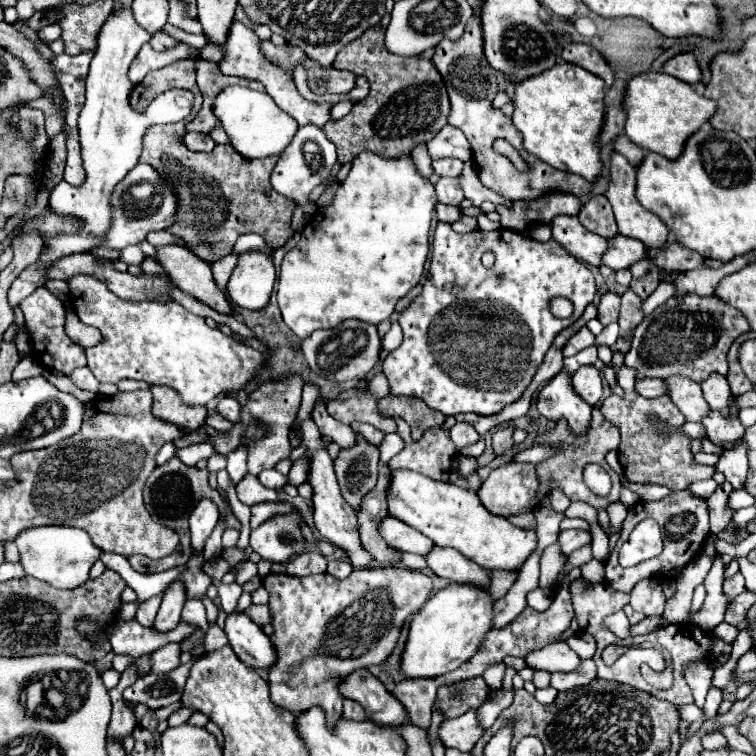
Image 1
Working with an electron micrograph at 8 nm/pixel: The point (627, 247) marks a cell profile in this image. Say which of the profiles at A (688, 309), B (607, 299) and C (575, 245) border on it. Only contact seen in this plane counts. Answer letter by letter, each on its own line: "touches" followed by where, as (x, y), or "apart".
A: apart
B: apart
C: touches (605, 252)

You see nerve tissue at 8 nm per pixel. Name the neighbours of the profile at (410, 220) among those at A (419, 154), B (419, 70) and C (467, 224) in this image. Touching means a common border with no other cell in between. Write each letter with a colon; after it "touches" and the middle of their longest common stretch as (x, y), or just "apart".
A: touches (417, 168)
B: touches (379, 155)
C: apart

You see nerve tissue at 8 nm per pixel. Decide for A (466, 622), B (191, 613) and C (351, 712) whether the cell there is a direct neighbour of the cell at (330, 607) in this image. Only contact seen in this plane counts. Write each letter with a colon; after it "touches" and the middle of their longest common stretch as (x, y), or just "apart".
A: touches (421, 607)
B: apart
C: touches (342, 708)

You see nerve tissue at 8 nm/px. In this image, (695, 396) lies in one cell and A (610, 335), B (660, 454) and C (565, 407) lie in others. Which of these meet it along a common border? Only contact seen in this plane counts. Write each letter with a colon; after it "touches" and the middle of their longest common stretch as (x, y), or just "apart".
A: apart
B: touches (676, 407)
C: apart

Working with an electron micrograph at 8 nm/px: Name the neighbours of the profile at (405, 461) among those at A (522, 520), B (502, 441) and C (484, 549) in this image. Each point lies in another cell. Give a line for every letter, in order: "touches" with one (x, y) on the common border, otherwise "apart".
A: apart
B: apart
C: touches (420, 473)

